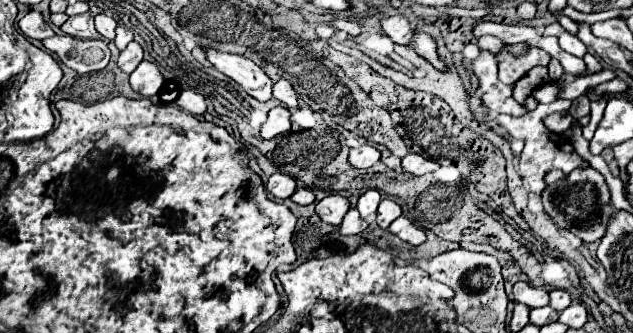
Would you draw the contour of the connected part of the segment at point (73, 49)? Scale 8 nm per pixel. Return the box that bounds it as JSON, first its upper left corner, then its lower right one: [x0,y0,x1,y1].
[43,35,111,75]

